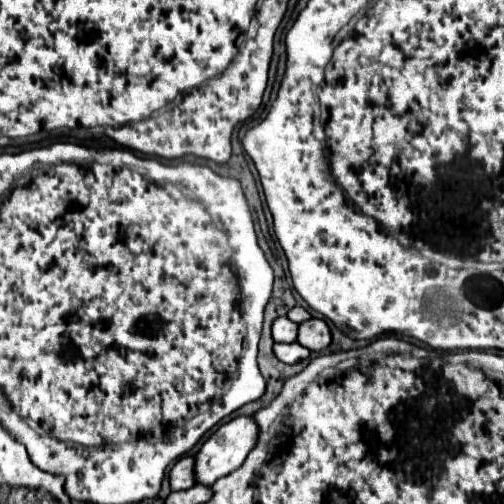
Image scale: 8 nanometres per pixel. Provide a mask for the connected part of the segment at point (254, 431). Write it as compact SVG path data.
M237 416L223 424L209 440L201 446L197 454L197 482L199 484L213 484L215 480L231 474L237 466L241 466L249 454L249 450L255 448L259 436L259 428L253 416Z

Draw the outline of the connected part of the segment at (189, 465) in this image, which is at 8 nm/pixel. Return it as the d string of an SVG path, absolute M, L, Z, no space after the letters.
M183 456L171 470L171 488L185 490L195 486L195 458Z

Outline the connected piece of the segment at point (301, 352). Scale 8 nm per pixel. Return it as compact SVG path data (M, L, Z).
M299 342L275 344L273 350L275 350L275 356L277 356L281 362L285 362L285 364L297 364L299 360L303 360L303 358L307 358L307 356L311 354L311 352L309 352L305 346L301 346Z

